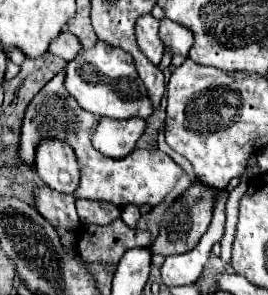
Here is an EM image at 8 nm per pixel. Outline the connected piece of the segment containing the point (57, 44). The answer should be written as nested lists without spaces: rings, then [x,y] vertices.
[[[64,29],[64,31],[50,43],[48,51],[50,51],[52,55],[58,55],[58,57],[66,59],[66,61],[72,61],[72,59],[78,55],[80,45],[78,45],[78,39]]]

